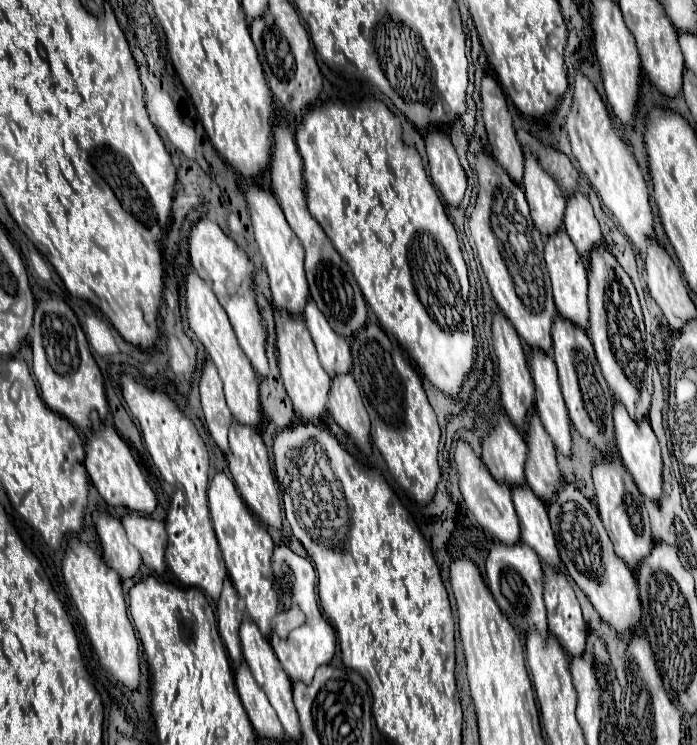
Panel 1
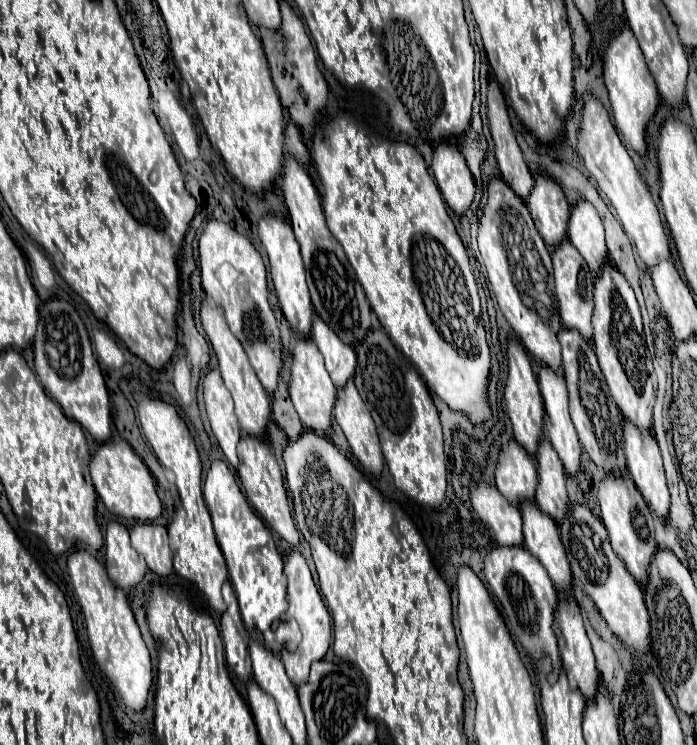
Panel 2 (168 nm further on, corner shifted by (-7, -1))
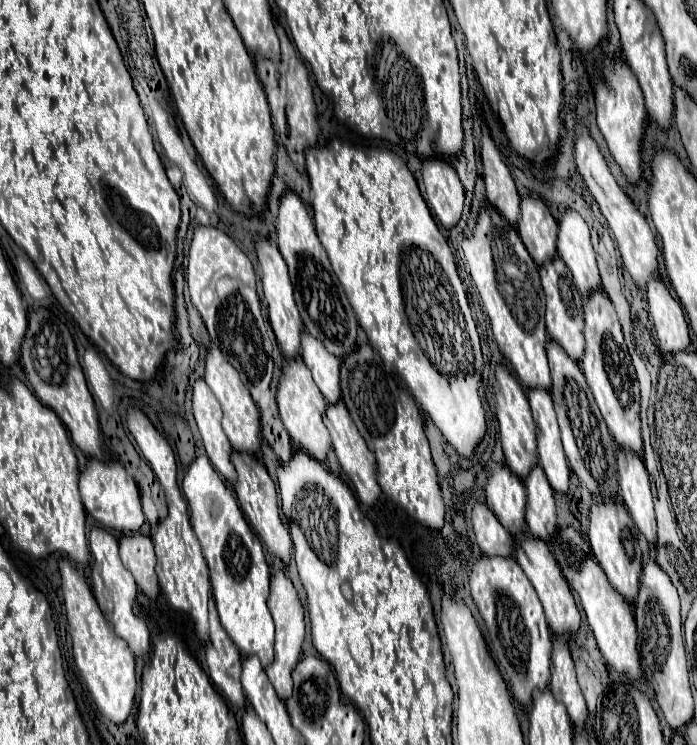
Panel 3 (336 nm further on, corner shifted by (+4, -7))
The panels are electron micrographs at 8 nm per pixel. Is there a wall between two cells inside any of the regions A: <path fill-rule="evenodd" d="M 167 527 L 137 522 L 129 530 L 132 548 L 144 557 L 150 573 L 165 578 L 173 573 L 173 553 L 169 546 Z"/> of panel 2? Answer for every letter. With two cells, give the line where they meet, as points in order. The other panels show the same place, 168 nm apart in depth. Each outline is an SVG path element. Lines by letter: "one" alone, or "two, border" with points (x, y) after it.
A: one

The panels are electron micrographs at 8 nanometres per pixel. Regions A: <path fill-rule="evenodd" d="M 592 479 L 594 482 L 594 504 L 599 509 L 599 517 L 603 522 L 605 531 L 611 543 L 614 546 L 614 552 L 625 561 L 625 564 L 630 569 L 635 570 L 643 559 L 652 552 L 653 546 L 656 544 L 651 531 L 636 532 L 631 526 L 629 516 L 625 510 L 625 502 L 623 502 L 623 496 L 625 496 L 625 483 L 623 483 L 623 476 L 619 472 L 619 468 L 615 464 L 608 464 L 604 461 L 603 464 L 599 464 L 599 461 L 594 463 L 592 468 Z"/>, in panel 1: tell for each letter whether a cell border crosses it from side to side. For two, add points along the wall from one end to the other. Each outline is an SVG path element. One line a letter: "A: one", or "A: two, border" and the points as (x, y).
A: one

